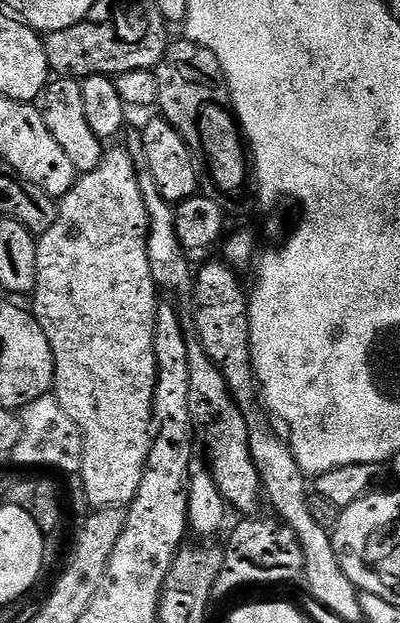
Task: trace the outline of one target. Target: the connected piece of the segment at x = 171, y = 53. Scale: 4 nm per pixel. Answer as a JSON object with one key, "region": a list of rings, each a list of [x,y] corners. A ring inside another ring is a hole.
{"region":[[[189,40],[171,41],[164,52],[160,64],[156,68],[158,76],[158,105],[161,117],[181,132],[187,140],[198,138],[198,117],[206,105],[225,103],[230,96],[230,88],[226,84],[226,75],[222,73],[222,65],[211,50],[203,51],[200,44]]]}

